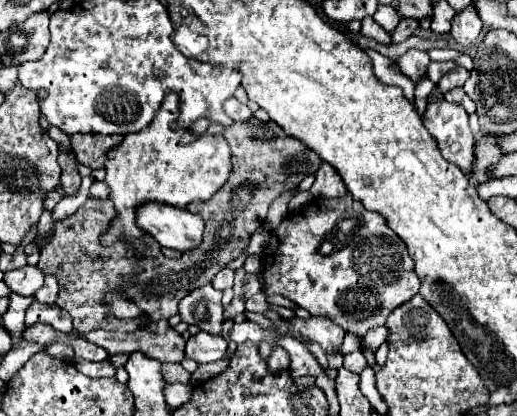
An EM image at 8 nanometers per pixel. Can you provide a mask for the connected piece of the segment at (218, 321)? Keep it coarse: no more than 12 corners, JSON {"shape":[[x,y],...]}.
{"shape":[[204,285],[180,301],[180,317],[222,335],[224,291]]}

